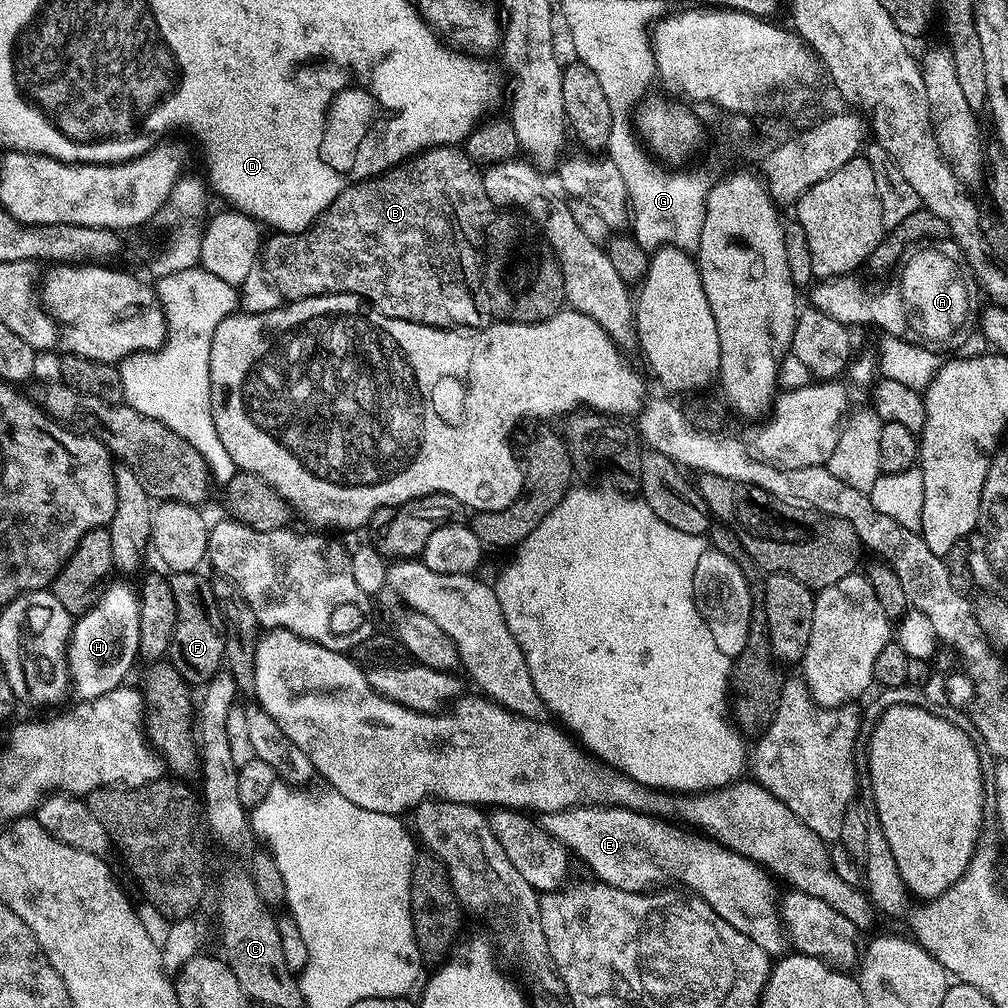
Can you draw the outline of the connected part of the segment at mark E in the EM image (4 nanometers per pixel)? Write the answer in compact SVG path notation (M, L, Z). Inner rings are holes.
M581 806L543 813L542 827L562 842L575 859L577 856L600 879L601 885L647 893L657 887L656 880L661 880L664 886L685 884L734 930L758 942L764 952L785 951L786 936L774 900L772 904L770 878L755 861L711 839L687 839L670 825L644 814L625 806Z

